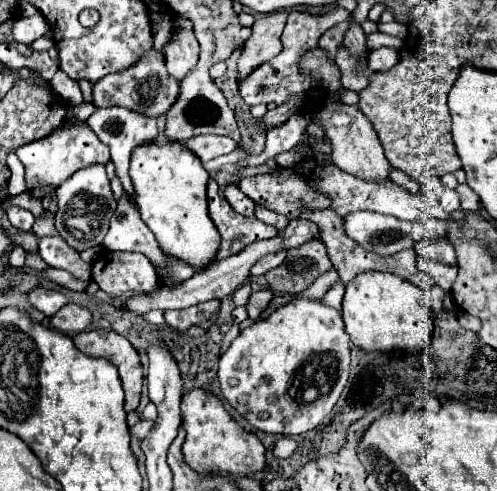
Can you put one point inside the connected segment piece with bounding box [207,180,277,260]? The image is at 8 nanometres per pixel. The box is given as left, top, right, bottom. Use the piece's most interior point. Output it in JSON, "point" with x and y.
{"point":[237,232]}

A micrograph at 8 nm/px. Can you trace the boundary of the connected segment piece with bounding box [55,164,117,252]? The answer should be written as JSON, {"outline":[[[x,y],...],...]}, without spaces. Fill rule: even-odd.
{"outline":[[[91,164],[89,168],[81,168],[77,170],[73,176],[69,176],[65,180],[65,184],[61,184],[57,190],[57,200],[59,200],[59,210],[57,210],[57,230],[59,234],[63,236],[63,240],[67,240],[67,244],[81,252],[85,248],[91,248],[91,246],[99,246],[109,230],[109,220],[111,216],[115,214],[115,208],[117,208],[117,202],[113,198],[113,192],[111,192],[111,184],[109,184],[109,178],[107,178],[107,172],[105,172],[105,166],[101,164]],[[79,192],[85,192],[85,194],[91,194],[91,196],[103,196],[107,198],[107,204],[109,204],[109,210],[105,214],[105,218],[101,220],[101,226],[97,230],[97,234],[89,240],[77,240],[73,234],[69,234],[69,228],[65,226],[65,212],[69,210],[69,200],[73,196],[77,196]]]}

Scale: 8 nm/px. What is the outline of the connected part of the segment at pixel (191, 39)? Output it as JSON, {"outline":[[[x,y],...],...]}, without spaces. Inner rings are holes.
{"outline":[[[181,20],[177,36],[165,48],[165,68],[171,78],[183,80],[199,60],[199,44],[189,20]]]}

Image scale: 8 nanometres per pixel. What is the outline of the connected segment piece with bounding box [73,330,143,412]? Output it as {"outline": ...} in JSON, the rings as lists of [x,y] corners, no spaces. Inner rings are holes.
{"outline":[[[85,330],[73,336],[73,344],[83,354],[91,358],[105,358],[117,366],[125,390],[125,410],[135,410],[139,406],[143,370],[139,354],[129,340],[113,330]]]}

